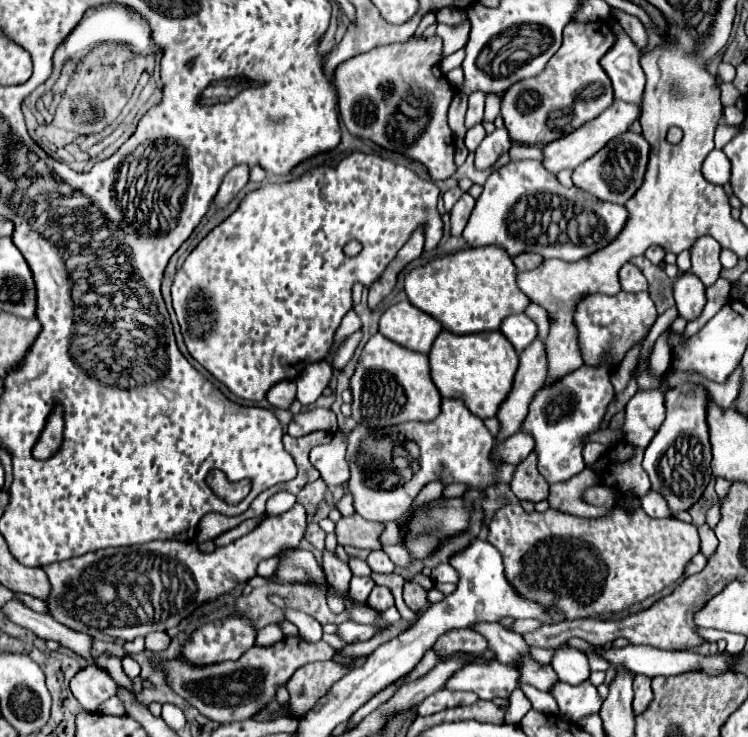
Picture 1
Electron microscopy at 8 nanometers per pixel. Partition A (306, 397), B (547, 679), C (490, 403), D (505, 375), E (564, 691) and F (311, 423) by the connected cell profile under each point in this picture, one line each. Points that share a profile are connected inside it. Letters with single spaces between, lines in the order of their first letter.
A
B
C D
E
F

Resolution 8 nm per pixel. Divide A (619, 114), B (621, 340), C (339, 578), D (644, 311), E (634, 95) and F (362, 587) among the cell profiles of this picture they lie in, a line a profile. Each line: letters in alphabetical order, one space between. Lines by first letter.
A
B D
C
E
F

